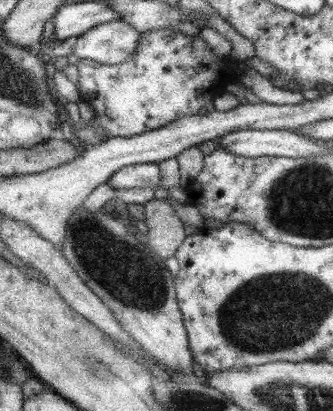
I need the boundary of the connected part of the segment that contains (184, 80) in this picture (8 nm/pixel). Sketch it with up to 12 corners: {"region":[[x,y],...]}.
{"region":[[178,29],[122,64],[80,59],[88,147],[198,115],[241,82],[236,60]]}

